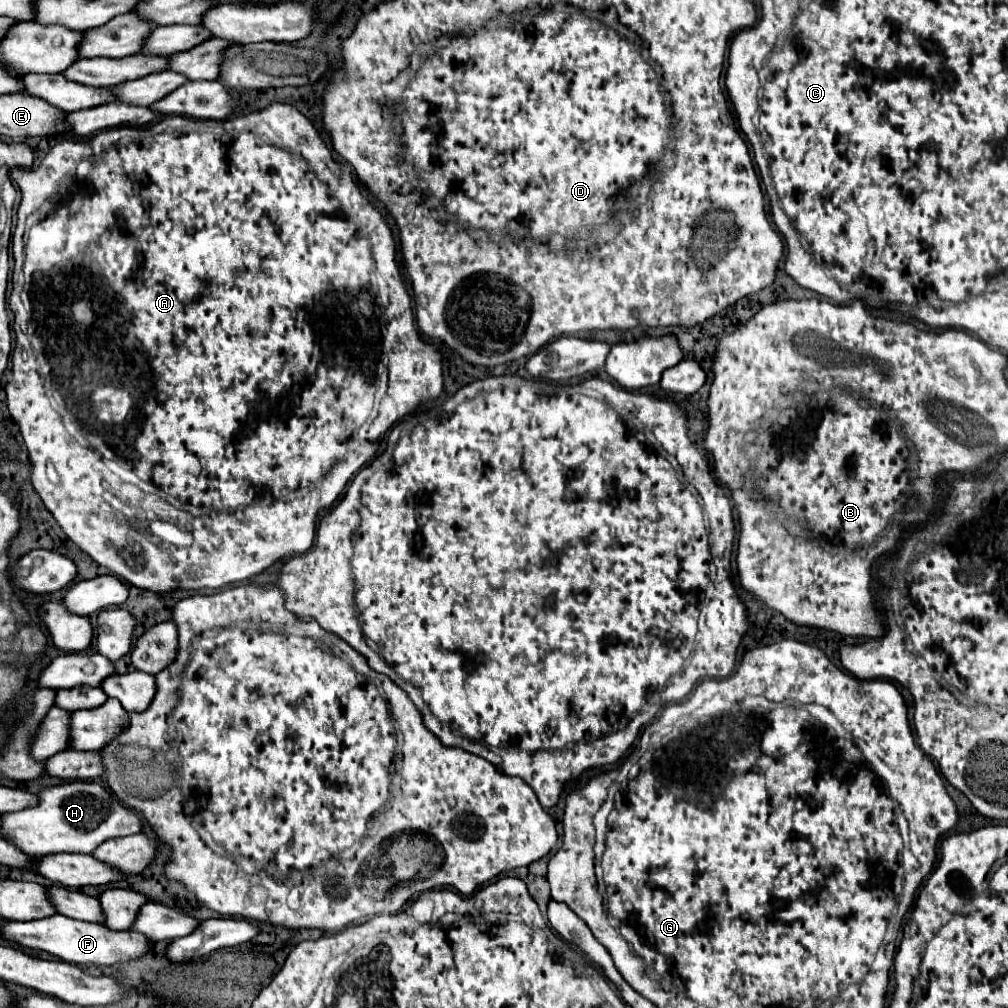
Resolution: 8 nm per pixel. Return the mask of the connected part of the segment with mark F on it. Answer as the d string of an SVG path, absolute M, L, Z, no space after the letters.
M58 913L46 919L38 919L38 921L26 921L26 923L10 921L4 925L2 935L8 941L16 941L24 947L48 951L74 965L114 965L120 961L144 957L146 953L152 951L152 941L146 939L146 935L138 931L110 931L104 925L76 921Z

